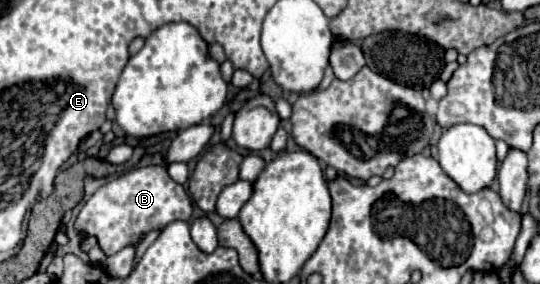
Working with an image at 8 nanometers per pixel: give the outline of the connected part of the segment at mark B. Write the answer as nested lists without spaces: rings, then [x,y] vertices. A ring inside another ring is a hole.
[[[143,166],[129,170],[101,186],[81,208],[75,220],[75,230],[77,234],[97,238],[97,244],[105,254],[117,254],[127,246],[139,246],[151,230],[161,230],[175,220],[189,222],[191,214],[191,198],[187,198],[181,184],[171,180],[167,168]]]

